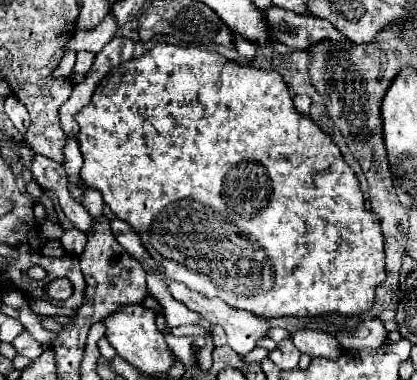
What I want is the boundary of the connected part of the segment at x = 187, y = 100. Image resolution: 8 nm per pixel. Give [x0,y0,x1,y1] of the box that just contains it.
[76,44,386,320]

